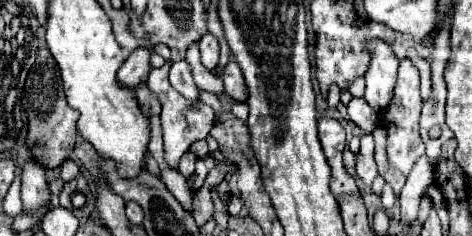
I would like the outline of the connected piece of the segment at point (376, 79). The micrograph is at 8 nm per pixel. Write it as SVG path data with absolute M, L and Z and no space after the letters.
M380 40L370 42L372 62L366 72L366 94L364 100L374 108L378 118L390 106L394 98L394 84L398 72L398 58L392 52L390 44L380 44Z

